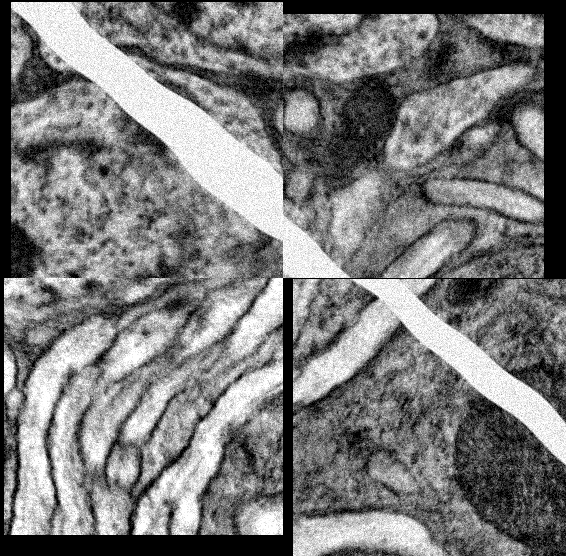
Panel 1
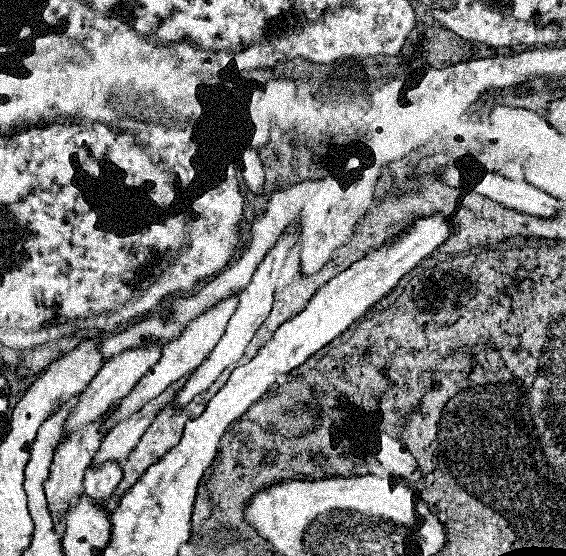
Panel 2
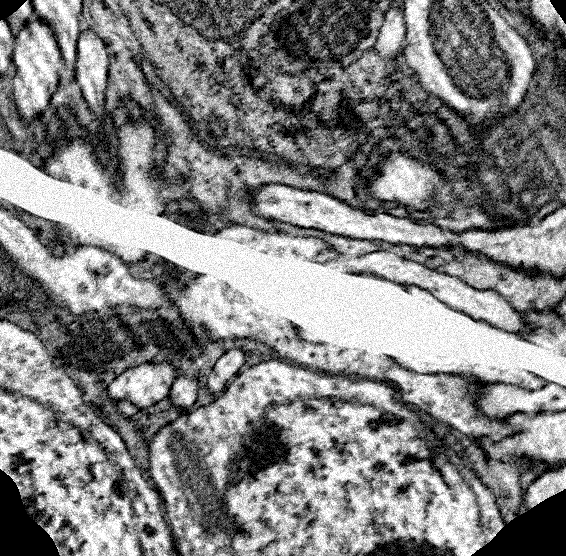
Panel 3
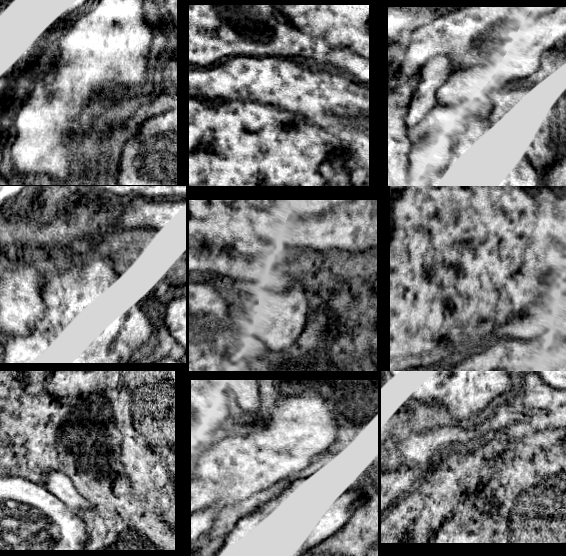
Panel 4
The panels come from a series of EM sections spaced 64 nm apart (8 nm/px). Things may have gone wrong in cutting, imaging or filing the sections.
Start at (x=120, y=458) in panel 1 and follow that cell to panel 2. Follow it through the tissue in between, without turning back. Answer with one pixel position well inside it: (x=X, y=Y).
(x=99, y=485)

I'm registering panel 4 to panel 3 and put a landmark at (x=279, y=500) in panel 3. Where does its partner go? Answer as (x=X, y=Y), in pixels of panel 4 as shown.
(x=283, y=171)

